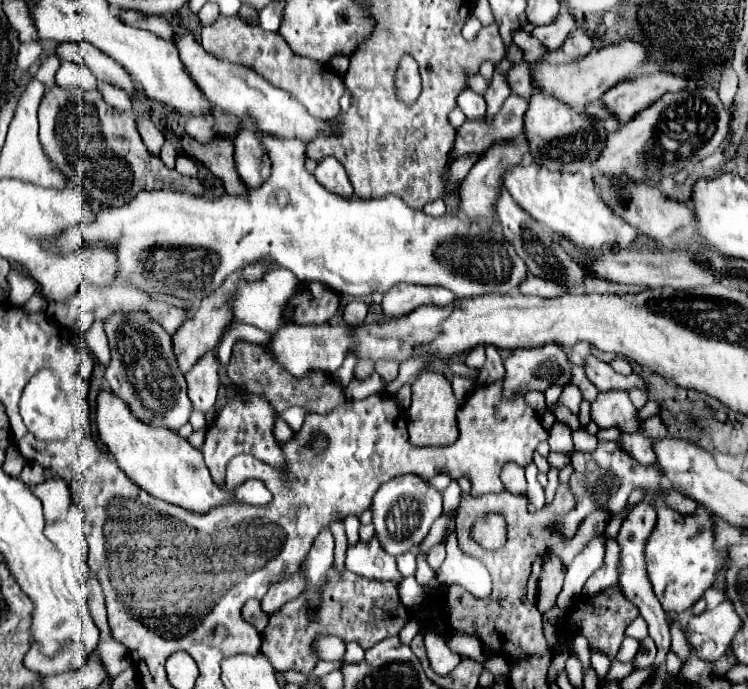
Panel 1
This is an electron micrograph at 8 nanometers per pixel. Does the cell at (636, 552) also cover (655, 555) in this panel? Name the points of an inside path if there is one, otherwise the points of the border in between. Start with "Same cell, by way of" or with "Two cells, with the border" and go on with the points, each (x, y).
Two cells, with the border (655, 505), (657, 524), (646, 544), (646, 562), (648, 576), (650, 577), (656, 598), (669, 615)

